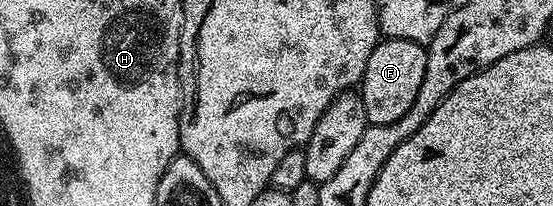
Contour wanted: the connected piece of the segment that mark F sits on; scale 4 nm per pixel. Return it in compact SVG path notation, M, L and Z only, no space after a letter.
M382 38L371 49L371 57L367 57L367 69L359 84L359 94L363 101L363 109L367 109L367 121L375 125L391 125L391 121L399 121L411 109L415 97L419 93L419 85L423 85L423 73L427 73L427 50L422 44L402 39Z

